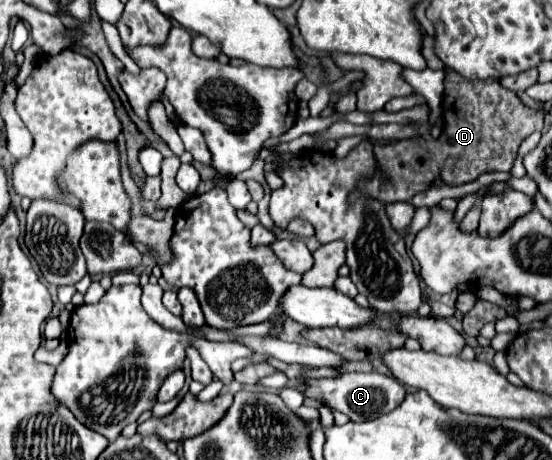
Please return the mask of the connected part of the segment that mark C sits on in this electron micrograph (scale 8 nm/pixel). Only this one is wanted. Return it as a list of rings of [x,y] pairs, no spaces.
[[[372,371],[372,373],[344,373],[336,379],[318,379],[310,381],[310,387],[304,391],[304,397],[312,397],[320,403],[328,403],[338,411],[346,413],[352,421],[368,421],[396,409],[404,401],[404,387],[390,375]]]

